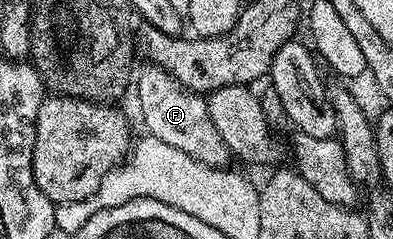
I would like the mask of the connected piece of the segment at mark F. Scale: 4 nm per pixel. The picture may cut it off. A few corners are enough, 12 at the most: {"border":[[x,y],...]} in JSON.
{"border":[[162,68],[136,76],[145,131],[208,166],[230,150],[206,100]]}

